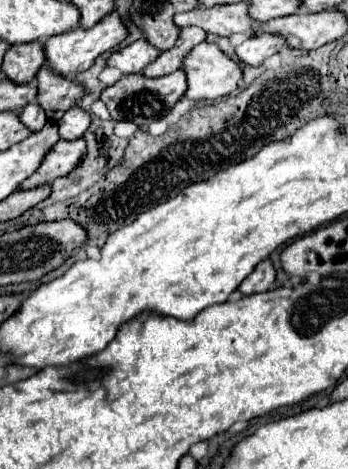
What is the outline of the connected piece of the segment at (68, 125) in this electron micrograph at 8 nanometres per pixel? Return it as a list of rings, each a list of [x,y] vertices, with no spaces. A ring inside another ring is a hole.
[[[74,105],[70,107],[64,117],[58,121],[58,131],[62,139],[80,139],[84,135],[84,131],[90,127],[90,113],[84,111],[82,107]]]

